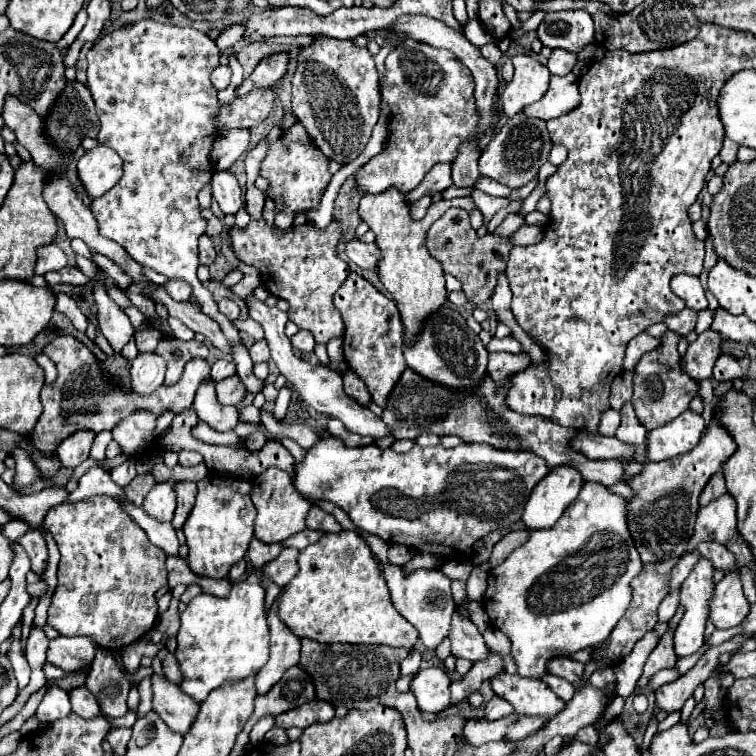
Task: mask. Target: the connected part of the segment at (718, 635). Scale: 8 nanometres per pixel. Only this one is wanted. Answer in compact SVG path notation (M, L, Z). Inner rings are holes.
M731 628L731 630L715 630L713 636L711 636L711 640L709 640L709 646L717 646L717 644L729 640L729 638L735 636L735 634L739 634L739 628Z

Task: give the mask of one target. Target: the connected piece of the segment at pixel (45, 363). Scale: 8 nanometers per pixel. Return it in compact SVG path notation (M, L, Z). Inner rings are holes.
M39 352L39 354L35 354L33 356L35 358L35 362L43 368L43 372L45 372L45 382L47 384L51 384L53 380L55 380L55 376L57 376L57 370L55 370L55 364L43 354L43 352Z

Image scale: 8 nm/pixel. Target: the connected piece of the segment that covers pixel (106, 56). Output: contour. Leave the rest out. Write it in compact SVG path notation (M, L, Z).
M139 20L129 28L117 28L97 40L95 46L87 52L87 62L87 86L93 94L97 116L101 122L97 140L113 148L123 160L121 180L101 198L95 198L91 202L91 212L99 224L99 232L105 238L121 244L129 252L129 256L141 266L165 274L167 278L179 278L191 284L193 298L197 300L199 308L221 326L225 338L231 342L237 374L241 376L247 390L257 394L263 382L257 380L251 372L253 362L247 346L239 336L239 330L233 328L233 324L217 310L211 292L197 278L197 238L205 234L207 228L207 220L201 216L197 194L203 186L209 184L213 172L211 150L219 132L219 104L217 90L211 84L209 76L213 68L219 66L219 48L205 32L199 32L195 28L179 28L155 20Z

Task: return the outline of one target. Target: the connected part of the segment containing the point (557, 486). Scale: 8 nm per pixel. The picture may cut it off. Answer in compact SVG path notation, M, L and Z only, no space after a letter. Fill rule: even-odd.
M557 466L553 468L531 492L523 522L527 528L551 528L565 508L579 496L583 488L583 476L573 466Z

